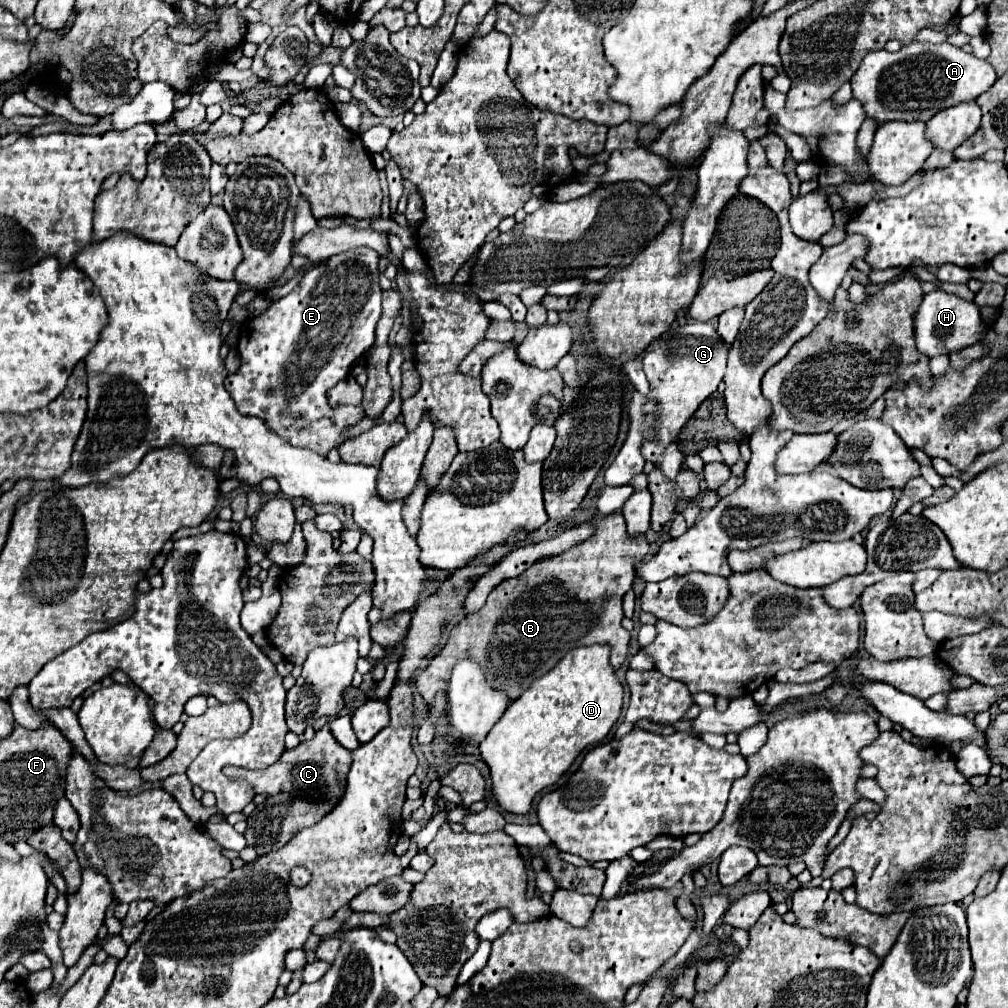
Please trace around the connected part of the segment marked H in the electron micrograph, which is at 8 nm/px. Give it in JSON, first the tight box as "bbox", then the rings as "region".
{"bbox":[914,289,984,357],"region":[[[934,289],[922,297],[922,303],[914,313],[914,333],[918,351],[934,357],[940,353],[948,355],[950,351],[960,351],[968,345],[978,343],[984,337],[984,323],[980,319],[980,309],[976,303],[964,301],[942,289]]]}

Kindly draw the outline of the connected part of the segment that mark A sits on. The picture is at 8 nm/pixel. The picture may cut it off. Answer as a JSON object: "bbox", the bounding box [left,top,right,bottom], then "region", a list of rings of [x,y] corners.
{"bbox":[852,43,996,121],"region":[[[910,43],[896,53],[886,49],[868,51],[860,67],[852,75],[854,99],[864,105],[868,117],[884,121],[928,121],[938,111],[954,103],[978,99],[996,81],[996,73],[988,61],[944,43]]]}

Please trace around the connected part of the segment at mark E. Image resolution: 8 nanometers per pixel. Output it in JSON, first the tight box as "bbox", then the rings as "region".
{"bbox":[224,247,382,457],"region":[[[370,247],[342,251],[310,269],[286,297],[272,301],[266,311],[242,323],[238,341],[240,369],[224,381],[226,391],[242,415],[256,415],[264,419],[274,433],[292,445],[316,451],[322,457],[326,457],[332,447],[338,447],[344,441],[342,431],[348,425],[356,425],[365,416],[365,411],[362,405],[330,407],[326,391],[338,381],[346,379],[354,361],[374,345],[374,329],[382,313],[378,261],[380,255]]]}

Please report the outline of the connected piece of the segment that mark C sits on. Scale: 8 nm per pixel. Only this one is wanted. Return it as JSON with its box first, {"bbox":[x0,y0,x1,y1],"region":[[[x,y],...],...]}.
{"bbox":[224,723,352,801],"region":[[[326,723],[322,729],[314,733],[312,739],[302,741],[294,749],[286,749],[282,757],[266,767],[266,769],[242,769],[242,767],[224,767],[224,773],[230,779],[240,779],[252,785],[256,795],[266,795],[272,797],[276,793],[288,793],[298,799],[308,799],[308,801],[330,801],[330,799],[342,799],[344,787],[340,785],[340,779],[344,779],[352,767],[352,753],[338,745],[330,731],[330,723]]]}

